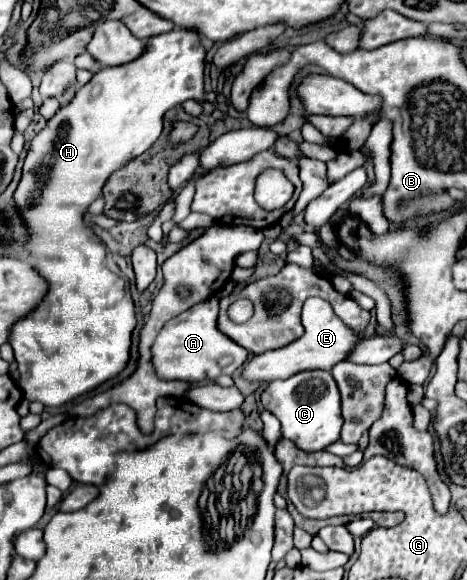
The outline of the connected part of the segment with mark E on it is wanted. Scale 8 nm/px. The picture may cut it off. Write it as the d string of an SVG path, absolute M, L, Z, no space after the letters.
M307 298L305 300L303 328L305 328L305 334L299 340L291 342L289 346L263 352L263 354L257 354L251 360L247 360L243 364L241 376L249 382L273 382L277 378L289 378L303 370L329 370L331 366L335 366L337 362L341 362L347 356L347 352L351 350L351 344L361 340L359 334L353 334L335 316L335 312L331 310L331 304L327 304L327 300L323 300L323 298Z

